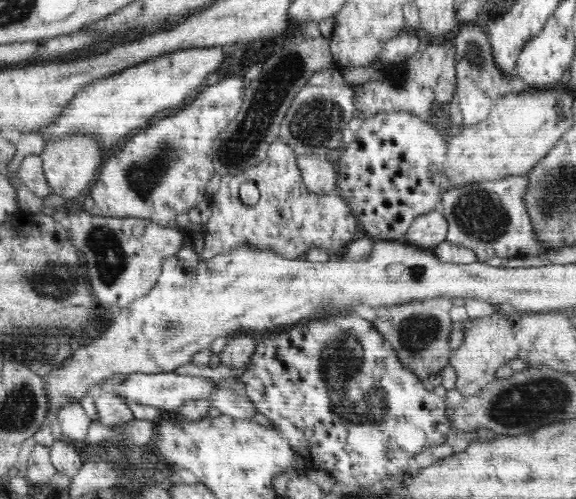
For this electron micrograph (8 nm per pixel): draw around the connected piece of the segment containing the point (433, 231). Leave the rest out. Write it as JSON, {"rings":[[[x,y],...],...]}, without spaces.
{"rings":[[[440,208],[417,216],[408,228],[403,241],[422,249],[438,246],[447,240],[448,222]]]}

